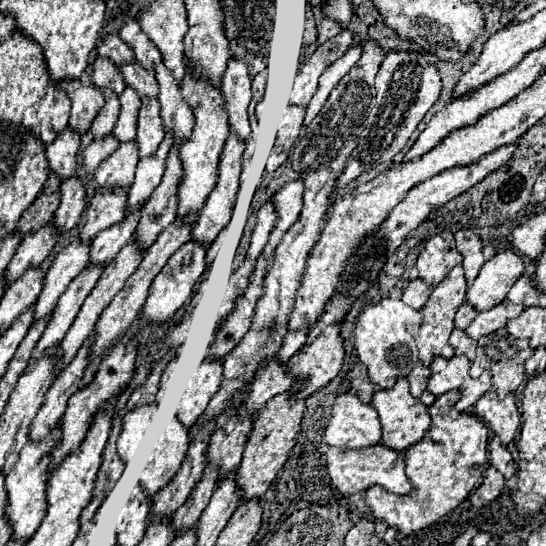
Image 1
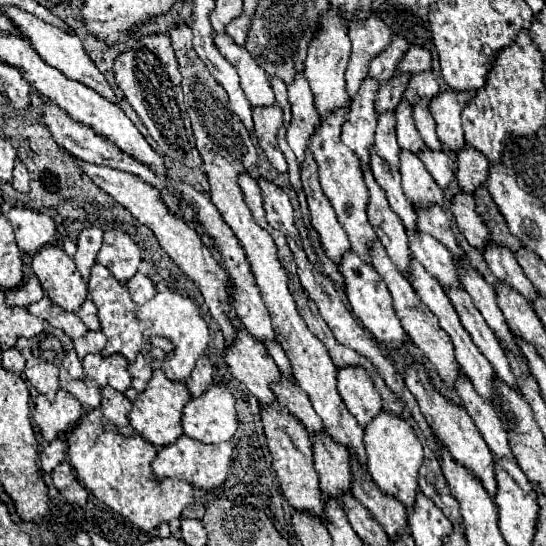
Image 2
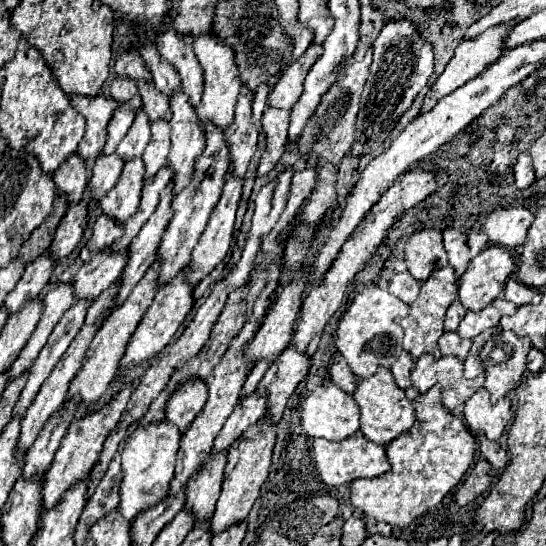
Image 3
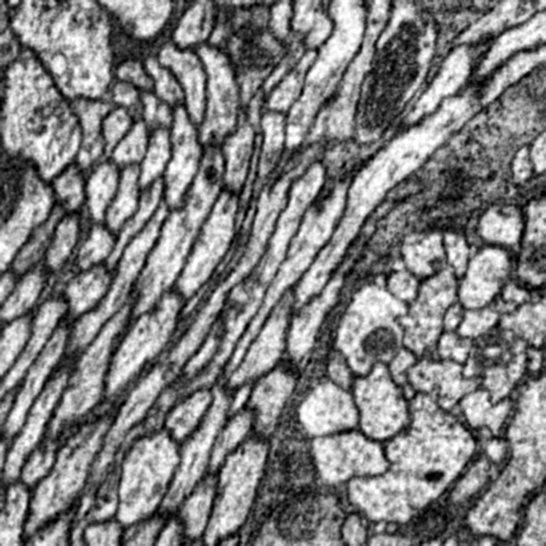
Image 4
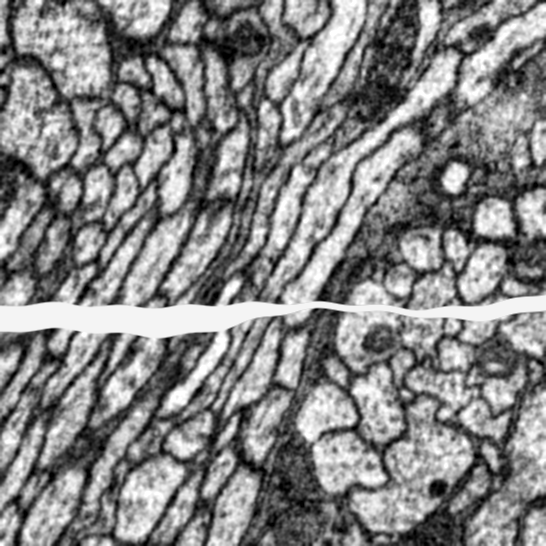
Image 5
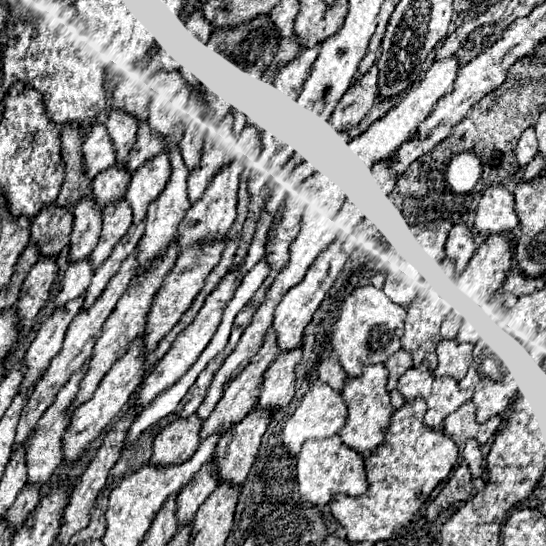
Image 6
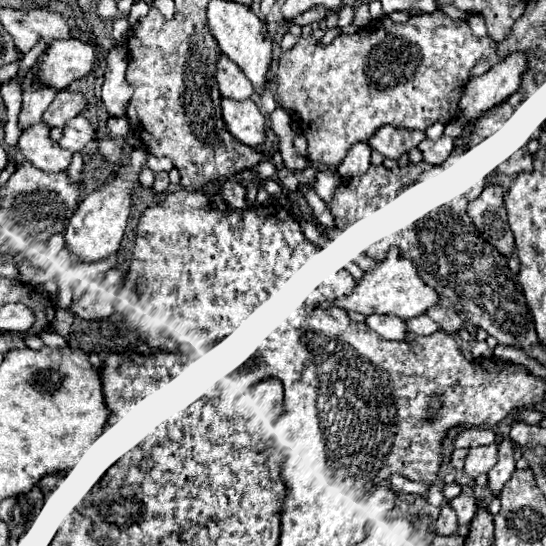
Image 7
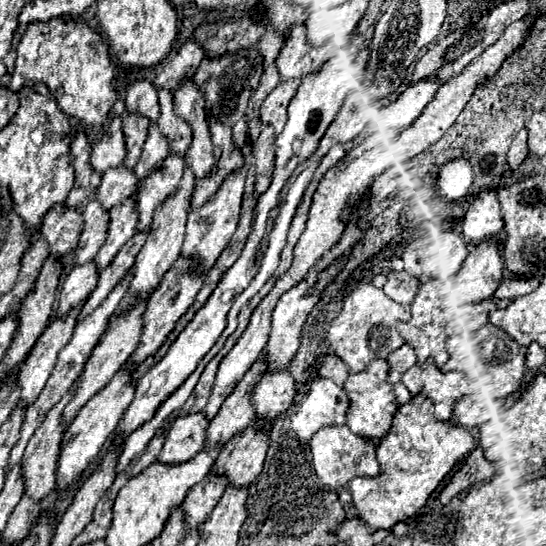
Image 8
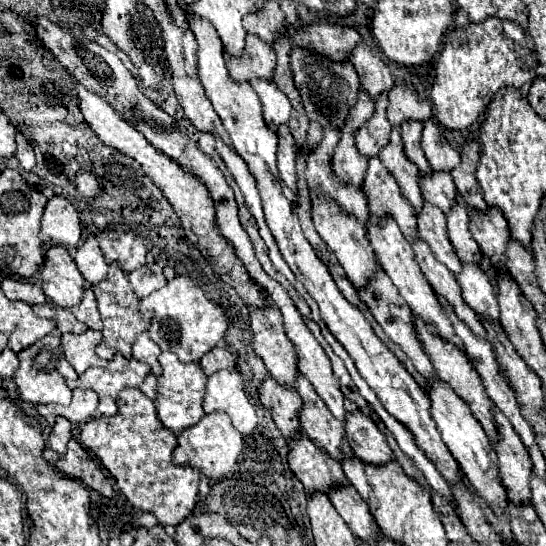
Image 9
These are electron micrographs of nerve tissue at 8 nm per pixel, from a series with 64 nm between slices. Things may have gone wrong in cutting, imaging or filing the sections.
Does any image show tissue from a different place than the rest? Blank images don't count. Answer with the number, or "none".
7

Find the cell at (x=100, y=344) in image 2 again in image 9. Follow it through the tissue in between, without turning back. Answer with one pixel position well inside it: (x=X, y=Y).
(x=79, y=350)

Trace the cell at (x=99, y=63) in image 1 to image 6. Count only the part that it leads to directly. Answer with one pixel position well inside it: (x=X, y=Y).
(x=123, y=129)

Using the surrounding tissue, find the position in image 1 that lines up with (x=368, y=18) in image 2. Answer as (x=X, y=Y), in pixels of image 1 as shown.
(x=164, y=14)

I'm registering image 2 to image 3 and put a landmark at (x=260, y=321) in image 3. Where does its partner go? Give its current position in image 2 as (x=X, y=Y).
(x=285, y=321)

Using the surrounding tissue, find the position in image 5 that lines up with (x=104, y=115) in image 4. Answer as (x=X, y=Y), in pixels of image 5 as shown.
(x=103, y=108)

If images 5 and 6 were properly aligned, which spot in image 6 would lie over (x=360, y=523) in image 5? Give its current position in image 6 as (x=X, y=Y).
(x=342, y=532)

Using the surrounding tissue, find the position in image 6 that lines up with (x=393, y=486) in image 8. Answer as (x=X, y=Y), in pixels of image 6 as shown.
(x=373, y=501)

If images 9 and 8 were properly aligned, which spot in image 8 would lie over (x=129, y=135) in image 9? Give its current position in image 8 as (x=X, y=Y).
(x=413, y=129)

